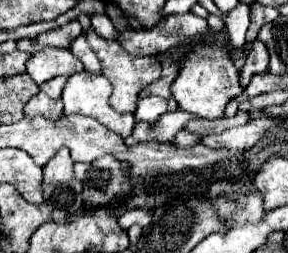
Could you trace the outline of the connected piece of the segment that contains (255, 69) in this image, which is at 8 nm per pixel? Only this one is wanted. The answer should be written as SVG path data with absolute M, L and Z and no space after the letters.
M255 41L253 49L249 51L249 55L245 59L245 67L241 69L241 87L247 87L253 75L267 73L267 67L269 67L267 47L261 41Z

